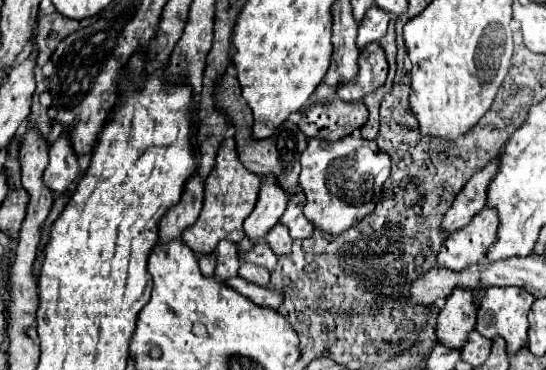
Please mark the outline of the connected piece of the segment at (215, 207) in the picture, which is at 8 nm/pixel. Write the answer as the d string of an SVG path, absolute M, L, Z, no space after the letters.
M234 138L224 140L218 150L218 156L216 156L216 168L206 178L204 206L202 206L200 218L198 218L196 226L184 230L184 244L188 244L188 248L198 256L210 254L216 248L216 244L224 238L238 244L244 238L244 230L242 230L244 218L254 210L260 186L262 186L262 178L248 172L242 166L242 162L238 160Z

